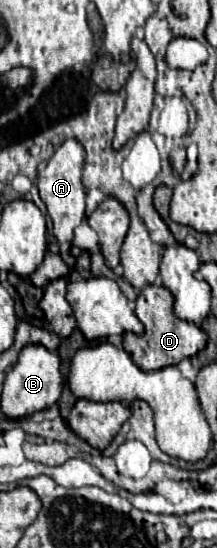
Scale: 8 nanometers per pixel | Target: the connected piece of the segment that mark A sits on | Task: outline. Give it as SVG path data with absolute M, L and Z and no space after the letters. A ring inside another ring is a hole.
M66 139L50 157L44 171L38 173L38 183L36 183L40 189L40 199L46 203L48 215L52 217L52 225L54 225L52 231L60 245L60 255L68 267L74 267L74 257L70 255L74 229L82 223L84 211L86 211L86 201L84 201L86 189L82 185L82 165L84 165L84 147L76 139Z

